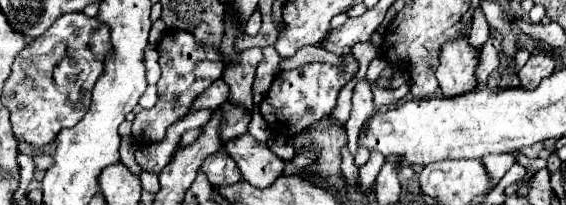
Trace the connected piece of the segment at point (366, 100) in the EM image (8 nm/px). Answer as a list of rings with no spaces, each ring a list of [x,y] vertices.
[[[362,78],[356,86],[354,86],[354,96],[352,96],[352,114],[350,120],[346,122],[346,134],[348,134],[348,148],[352,155],[357,153],[358,136],[360,136],[360,128],[364,124],[364,120],[372,114],[374,104],[372,104],[372,90],[366,78]]]

